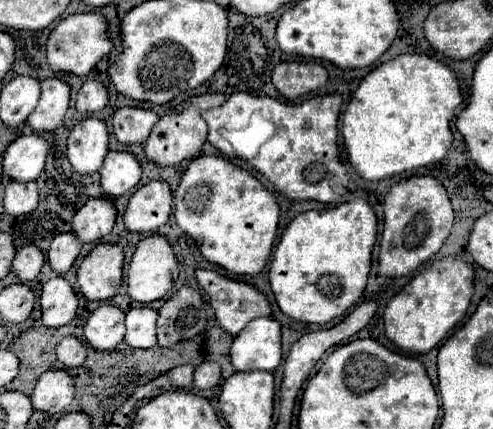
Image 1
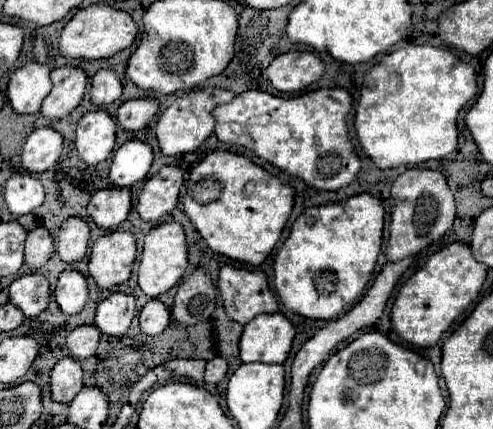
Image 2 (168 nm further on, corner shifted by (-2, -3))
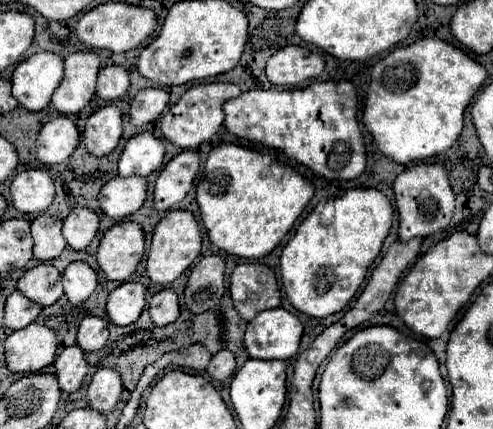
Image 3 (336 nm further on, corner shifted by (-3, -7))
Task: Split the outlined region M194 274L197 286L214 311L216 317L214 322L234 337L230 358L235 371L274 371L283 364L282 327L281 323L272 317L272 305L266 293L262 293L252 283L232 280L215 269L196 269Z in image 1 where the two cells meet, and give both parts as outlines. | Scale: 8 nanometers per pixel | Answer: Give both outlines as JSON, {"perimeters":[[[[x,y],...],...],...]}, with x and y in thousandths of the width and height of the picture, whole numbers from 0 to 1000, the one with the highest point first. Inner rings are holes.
{"perimeters":[[[[428,625],[398,627],[394,639],[400,667],[408,674],[420,702],[426,704],[424,716],[434,725],[438,739],[434,751],[442,753],[450,769],[473,781],[473,786],[481,783],[507,746],[552,734],[552,711],[548,711],[540,683],[531,683],[519,664],[489,657],[489,653],[471,653],[471,648],[460,648],[460,643],[452,643],[452,639]]],[[[558,739],[507,746],[475,783],[467,814],[477,865],[556,865],[574,848],[572,762]]]]}

